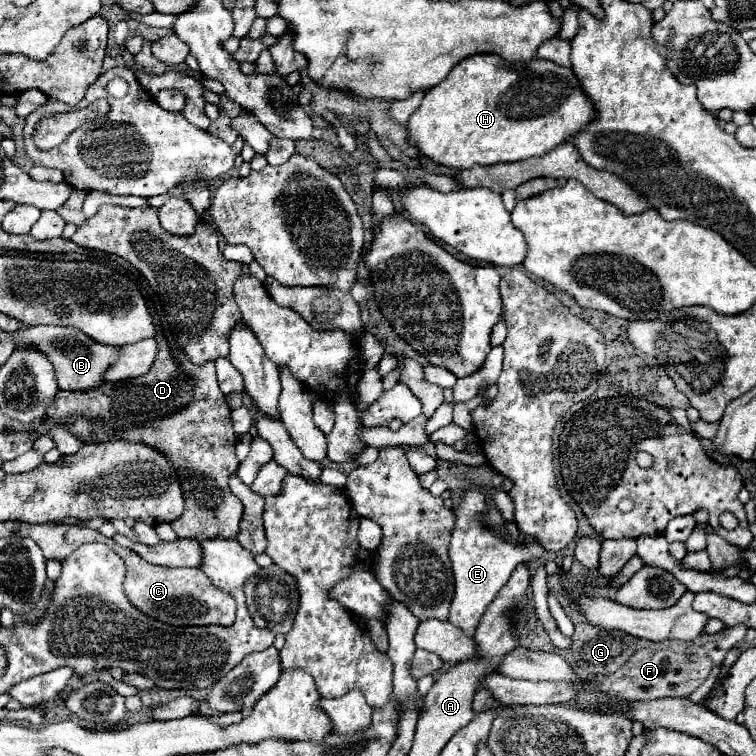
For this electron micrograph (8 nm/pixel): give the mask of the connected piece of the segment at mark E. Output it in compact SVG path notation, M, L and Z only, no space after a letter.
M479 490L467 492L457 506L457 522L451 532L451 546L449 546L449 560L455 576L455 596L451 602L449 622L461 628L469 638L473 638L487 606L493 602L501 586L509 580L511 572L519 562L543 560L545 548L539 542L529 542L527 546L505 542L493 534L489 534L485 520L481 514L485 512L485 496Z

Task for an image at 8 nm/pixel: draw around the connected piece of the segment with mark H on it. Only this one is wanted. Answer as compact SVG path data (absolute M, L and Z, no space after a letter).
M473 54L461 60L441 84L427 90L421 106L407 122L409 140L433 162L451 166L455 170L471 168L475 164L489 166L543 156L585 130L597 116L597 108L591 106L593 102L577 82L579 80L571 68L553 64L549 60L535 58L523 64L509 64L509 60L495 54Z

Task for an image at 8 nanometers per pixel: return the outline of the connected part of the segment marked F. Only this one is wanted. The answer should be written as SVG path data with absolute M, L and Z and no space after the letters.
M737 624L733 628L725 628L717 634L703 634L695 638L693 642L683 640L667 640L657 642L649 648L637 650L623 668L609 676L597 676L589 680L589 686L597 686L603 692L613 692L615 696L625 696L625 700L637 702L637 700L657 700L665 696L687 696L693 690L697 690L705 678L711 674L713 668L717 668L729 648L733 648L739 640L743 640L747 632L745 624Z

